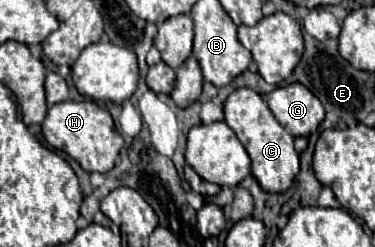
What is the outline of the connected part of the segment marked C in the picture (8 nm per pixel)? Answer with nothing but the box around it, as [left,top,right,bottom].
[223,88,299,194]

